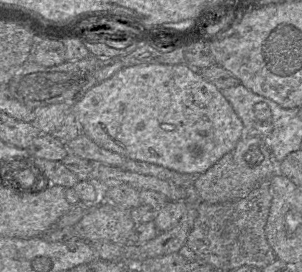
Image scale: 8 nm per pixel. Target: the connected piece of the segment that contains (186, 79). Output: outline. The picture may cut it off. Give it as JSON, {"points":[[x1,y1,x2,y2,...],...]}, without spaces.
{"points":[[147,63,123,67,110,78,95,84,72,106,79,124,81,133,85,134,98,146,123,156,126,160,138,160,162,166,178,173,197,176,207,171,225,154,232,151,238,141,244,137,244,126,239,116,234,111,228,100,222,95,221,90,213,83,205,80,198,70,187,63,161,64]]}

